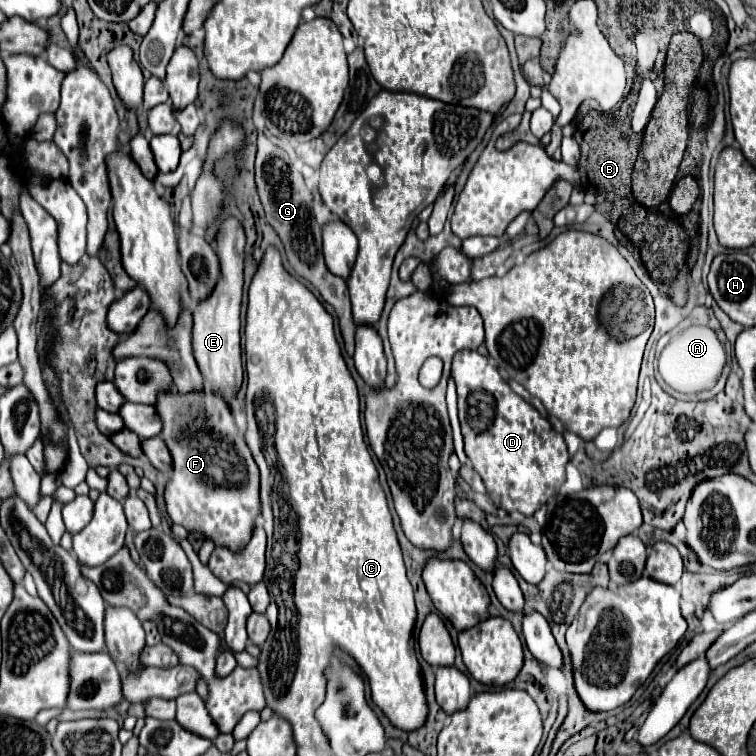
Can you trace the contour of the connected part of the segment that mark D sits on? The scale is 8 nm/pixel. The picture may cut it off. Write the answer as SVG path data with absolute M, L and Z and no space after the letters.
M459 351L453 359L451 373L457 383L465 453L473 469L481 475L489 497L507 513L519 511L533 515L565 483L569 453L563 435L533 405L519 397L487 357L477 351Z

